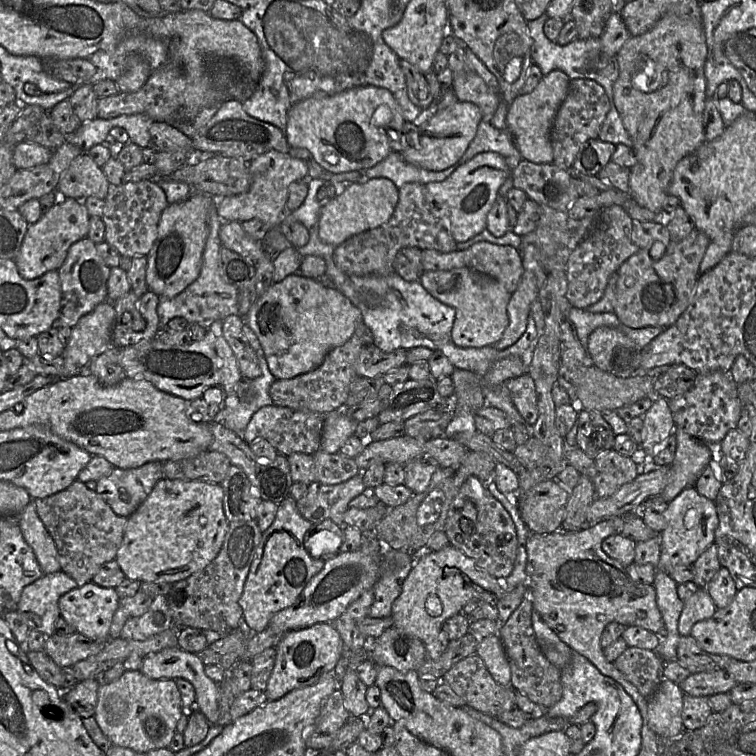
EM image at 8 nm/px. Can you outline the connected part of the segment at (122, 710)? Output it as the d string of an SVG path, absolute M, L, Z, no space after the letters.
M127 670L117 680L101 683L94 718L111 745L146 754L169 747L184 712L175 680L154 680L141 671Z

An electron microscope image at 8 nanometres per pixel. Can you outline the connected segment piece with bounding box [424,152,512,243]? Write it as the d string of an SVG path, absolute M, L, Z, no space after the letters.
M483 152L458 167L441 182L424 184L424 196L431 213L457 242L465 242L486 229L487 214L505 180L512 177L511 164L495 152Z

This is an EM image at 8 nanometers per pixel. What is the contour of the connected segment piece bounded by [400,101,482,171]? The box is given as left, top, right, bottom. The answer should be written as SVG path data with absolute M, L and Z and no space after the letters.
M457 101L442 111L437 111L419 124L417 145L408 146L401 155L408 163L431 171L442 171L456 164L474 139L482 113L471 102Z

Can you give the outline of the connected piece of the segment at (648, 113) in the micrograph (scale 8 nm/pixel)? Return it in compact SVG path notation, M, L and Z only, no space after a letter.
M666 14L648 32L631 36L616 55L619 76L613 86L613 100L637 157L637 163L630 168L630 195L639 206L654 213L661 212L669 195L668 188L677 163L706 141L703 112L706 104L704 66L707 52L702 22Z

